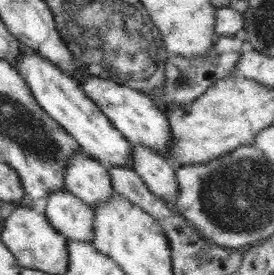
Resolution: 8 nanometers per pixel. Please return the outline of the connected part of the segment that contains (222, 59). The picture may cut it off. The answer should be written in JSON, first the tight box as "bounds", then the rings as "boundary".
{"bounds":[153,35,244,109],"boundary":[[[225,35],[214,38],[214,45],[203,57],[182,57],[168,54],[165,65],[165,83],[157,87],[153,94],[158,99],[158,105],[164,109],[181,104],[189,104],[202,95],[211,85],[224,77],[232,76],[236,65],[239,64],[244,42],[235,36]]]}

